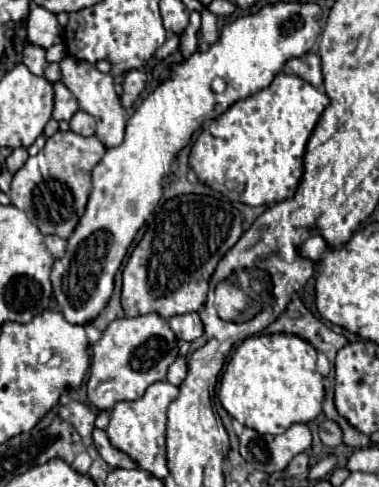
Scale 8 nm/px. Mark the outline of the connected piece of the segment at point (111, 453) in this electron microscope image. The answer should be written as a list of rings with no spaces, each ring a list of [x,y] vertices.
[[[96,428],[92,436],[94,436],[94,444],[96,444],[100,456],[102,456],[112,468],[136,468],[136,466],[138,466],[126,452],[118,450],[118,448],[114,448],[114,446],[110,444],[110,440],[108,440],[108,436],[106,436],[104,430],[98,430],[98,428]]]

